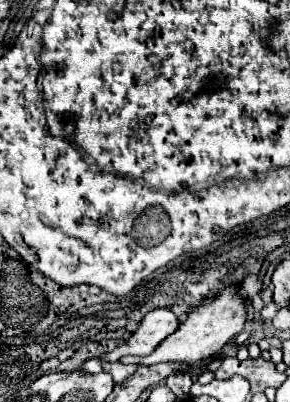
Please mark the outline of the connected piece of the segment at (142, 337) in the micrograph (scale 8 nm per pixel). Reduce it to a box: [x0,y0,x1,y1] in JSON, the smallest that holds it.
[101,308,179,362]

